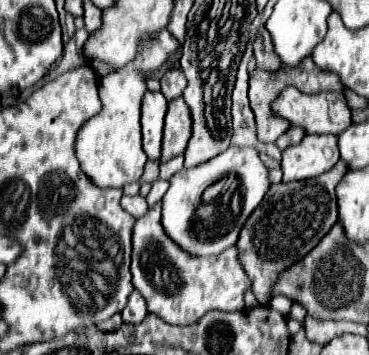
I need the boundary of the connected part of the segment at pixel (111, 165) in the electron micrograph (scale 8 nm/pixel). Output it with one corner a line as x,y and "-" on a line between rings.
161,28
159,32
153,32
153,34
143,34
141,42
139,42
137,56
127,66
123,66
121,70
113,70
113,72
101,76
101,80
99,80
99,98
103,102
103,108
101,108
101,112
97,116
89,118
81,126
81,132
77,132
77,144
75,144
77,158
81,162
83,172
97,186
101,186
101,188
121,188
121,186
125,186
129,182
137,182
143,176
143,166
147,162
147,156
145,156
145,152
141,148
141,96
147,92
145,80
147,80
147,74
161,68
177,50
179,50
179,40
167,28

